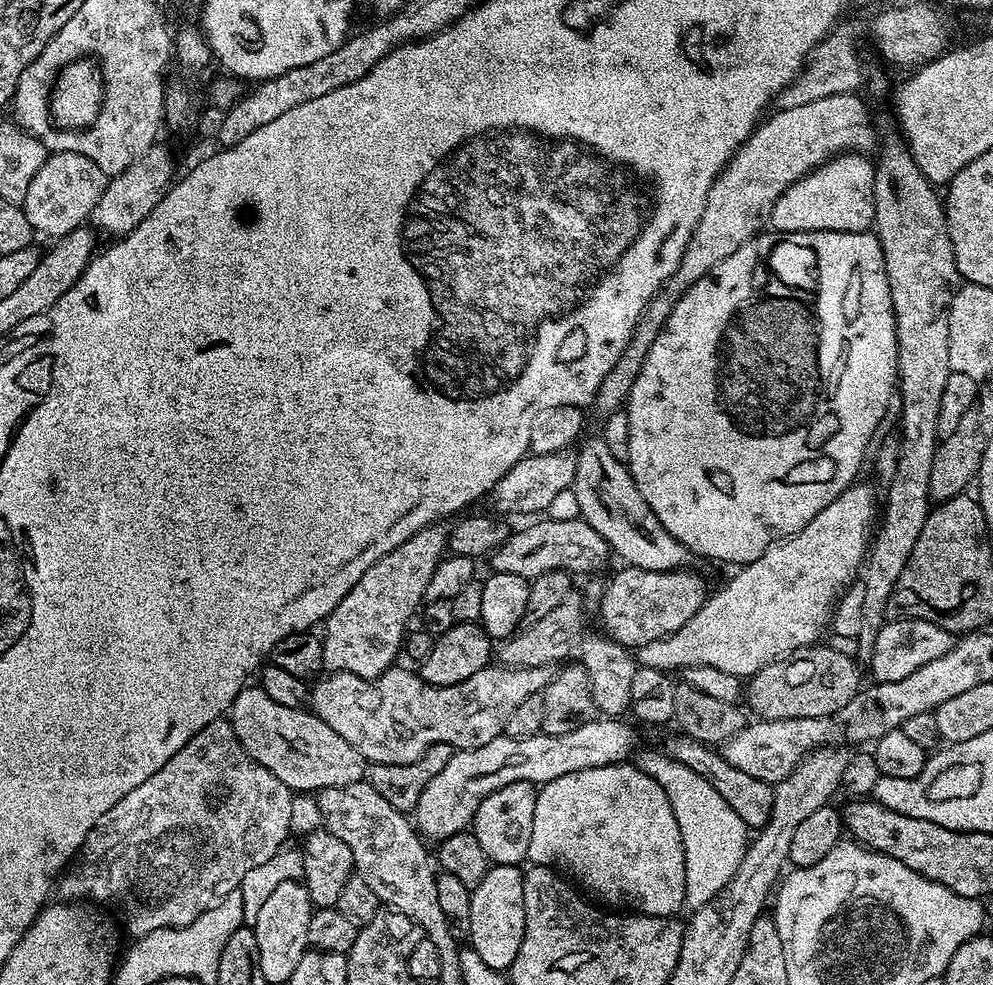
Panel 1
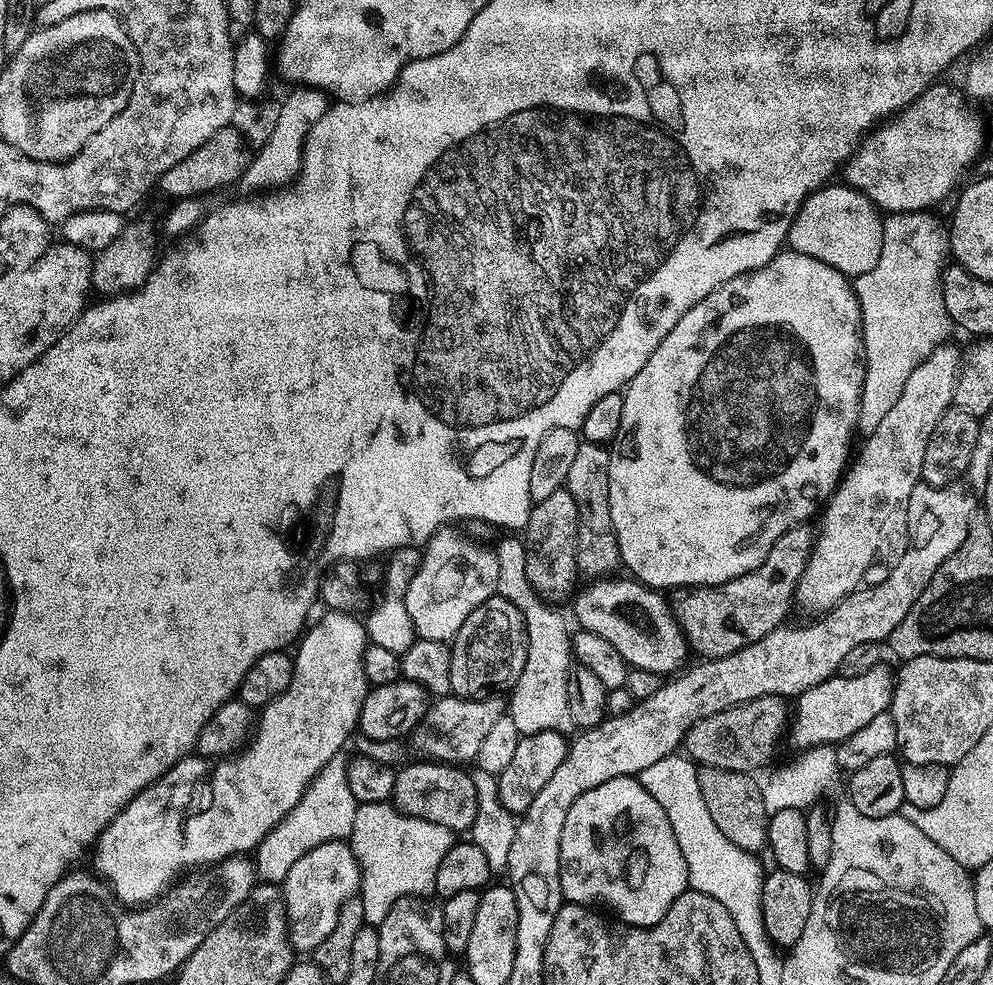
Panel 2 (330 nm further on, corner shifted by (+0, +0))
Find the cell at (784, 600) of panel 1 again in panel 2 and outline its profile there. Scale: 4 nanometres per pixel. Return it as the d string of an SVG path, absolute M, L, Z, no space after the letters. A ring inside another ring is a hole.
M945 342L937 346L931 354L906 378L906 386L902 386L902 394L894 407L886 413L886 418L878 422L872 432L867 433L864 446L860 450L860 457L856 465L849 467L843 473L836 491L823 505L820 520L820 532L815 533L812 553L800 584L796 588L797 597L802 601L808 600L812 608L827 610L833 608L839 600L845 600L850 593L861 587L864 575L872 568L875 560L895 562L902 558L908 549L908 503L914 486L922 480L922 458L926 458L926 446L934 426L938 426L938 418L947 408L953 407L952 395L956 389L956 380L960 376L962 367L962 352Z

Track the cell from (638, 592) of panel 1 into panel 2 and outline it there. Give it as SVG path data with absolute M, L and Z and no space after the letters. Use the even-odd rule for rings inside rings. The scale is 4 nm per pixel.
M807 523L795 524L792 528L787 528L774 542L770 554L754 570L742 574L725 584L713 584L702 588L687 589L677 600L674 600L674 611L680 622L680 628L683 629L685 636L693 649L701 652L701 657L717 660L723 656L734 654L770 634L773 630L781 627L789 619L788 611L792 608L792 600L797 599L796 588L800 584L808 559L812 553L814 543L813 529L808 529Z

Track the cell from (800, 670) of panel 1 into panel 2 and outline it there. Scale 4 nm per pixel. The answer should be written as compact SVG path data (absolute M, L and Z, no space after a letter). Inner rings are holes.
M763 696L762 698L754 698L750 702L742 702L738 706L730 706L726 710L722 710L718 714L710 714L706 718L702 718L697 722L697 724L692 725L691 728L688 729L688 735L684 737L682 741L682 748L683 751L686 753L689 760L695 762L697 765L706 767L706 768L721 768L722 770L734 770L735 772L746 772L749 774L755 773L755 768L760 768L763 766L764 763L767 762L768 759L772 756L772 750L776 746L776 742L780 738L780 734L783 732L785 733L786 730L786 723L789 721L790 718L790 708L788 708L783 699L779 696Z

